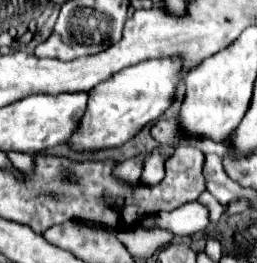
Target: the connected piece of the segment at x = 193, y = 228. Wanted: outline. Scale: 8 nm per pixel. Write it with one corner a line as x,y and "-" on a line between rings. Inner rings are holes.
190,202
186,206
180,206
178,210
172,212
162,212
150,218
142,220
142,228
168,228
176,236
190,236
196,232
202,232
210,224
208,220
208,208
202,206
200,202

